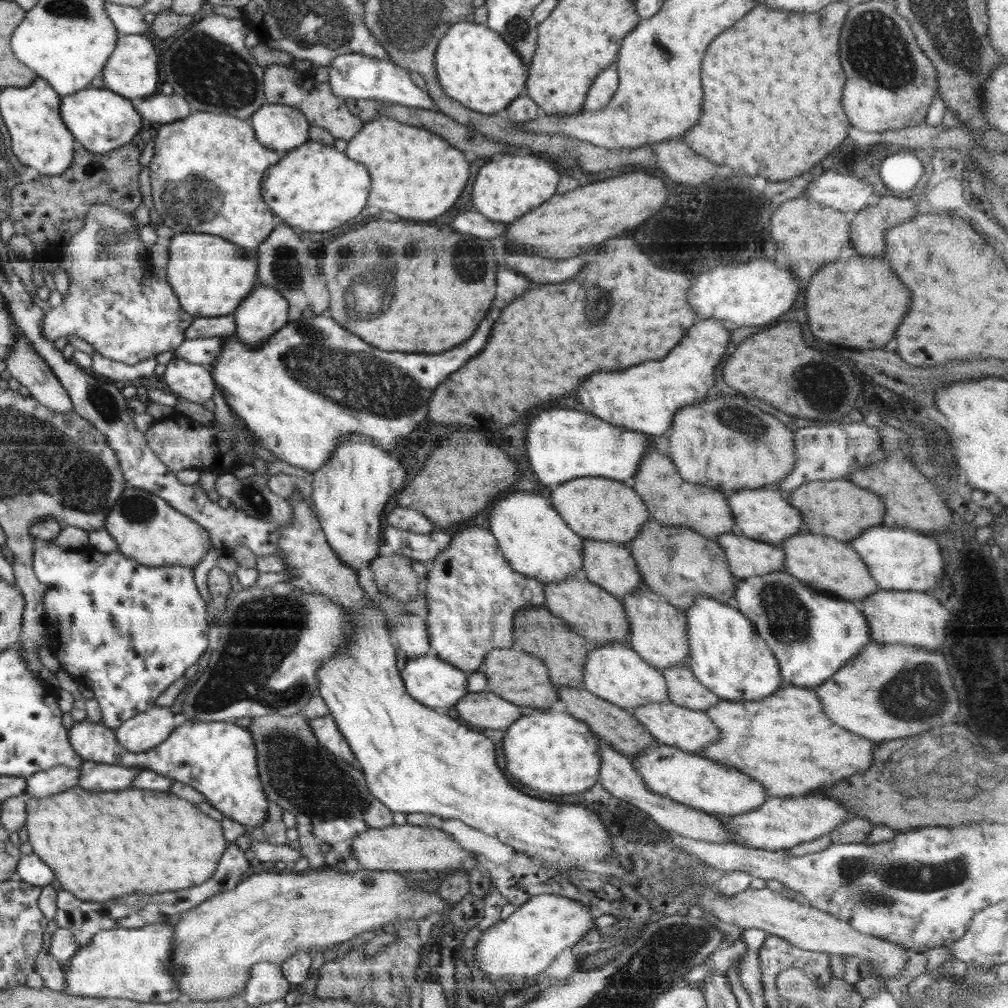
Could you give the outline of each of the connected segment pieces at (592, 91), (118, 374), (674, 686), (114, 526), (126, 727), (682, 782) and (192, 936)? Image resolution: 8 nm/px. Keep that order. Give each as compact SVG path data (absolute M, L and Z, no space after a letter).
M614 59L608 68L603 68L594 79L592 86L589 88L583 108L577 113L570 115L554 114L556 117L573 117L574 115L588 112L599 111L603 106L608 104L608 101L617 91L619 85L619 76L617 73L617 59Z
M94 352L94 356L92 356L92 366L89 372L109 381L136 380L153 374L157 364L155 358L147 358L146 361L140 361L135 365L131 365L112 360L106 356L102 356L98 352Z
M686 665L670 666L661 673L667 684L669 702L684 708L704 711L721 701L719 696L702 686Z
M130 485L128 494L124 494L124 498L120 498L120 502L116 502L116 506L113 506L111 512L108 513L106 524L103 527L117 542L120 554L136 559L140 564L146 566L161 567L179 564L196 568L212 548L208 531L195 520L172 508L163 498L156 496L153 492L143 488L130 488Z
M153 706L114 728L116 737L128 751L146 753L158 748L177 727L179 716L168 706Z
M658 741L631 758L631 763L652 794L660 794L661 797L705 813L726 816L748 813L757 810L768 798L764 786L760 786L760 782L748 778L746 774L725 765L721 766L701 754L688 753Z
M258 868L258 871L242 879L237 886L226 892L220 892L212 898L206 899L202 904L182 913L182 917L178 924L174 925L173 947L171 948L171 977L175 980L175 984L190 998L190 1000L220 1000L220 998L228 998L228 996L236 996L242 994L245 990L245 984L251 975L251 968L261 962L272 962L280 965L284 960L288 960L290 956L294 956L296 952L304 950L304 952L326 952L330 946L340 944L347 940L356 940L358 934L371 930L381 929L387 924L395 924L398 920L420 920L426 918L429 914L446 910L446 900L440 897L440 894L424 894L422 890L410 888L410 882L406 875L401 875L398 871L377 871L359 868L351 873L338 873L331 868L320 870L306 870L305 872L283 871L279 873L270 873Z

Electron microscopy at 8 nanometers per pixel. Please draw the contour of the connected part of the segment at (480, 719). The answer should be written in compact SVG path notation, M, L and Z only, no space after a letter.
M487 690L467 692L455 707L460 716L476 729L505 730L522 715L517 704Z

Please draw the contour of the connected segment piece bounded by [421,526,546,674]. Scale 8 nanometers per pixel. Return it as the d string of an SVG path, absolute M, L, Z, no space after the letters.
M470 526L458 531L444 549L428 564L428 576L424 580L425 601L429 608L429 643L437 655L452 666L472 673L480 670L486 655L495 648L513 648L513 622L517 610L525 606L544 607L546 597L543 583L516 572L500 550L494 535L486 528Z

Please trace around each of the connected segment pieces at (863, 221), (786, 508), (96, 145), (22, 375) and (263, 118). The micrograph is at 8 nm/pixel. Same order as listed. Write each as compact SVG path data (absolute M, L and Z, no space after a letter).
M884 196L880 202L876 202L876 199L866 207L864 210L851 215L850 218L850 230L849 241L853 244L857 256L874 257L884 256L885 252L885 232L892 226L900 226L908 220L914 218L914 208L916 204L908 198L898 198L898 196Z
M776 487L744 488L727 497L732 511L738 534L760 542L780 546L787 538L806 532L800 511L794 508L786 499L785 493Z
M88 86L86 90L70 94L63 98L64 122L68 130L75 135L83 148L92 152L111 153L121 146L127 145L142 128L142 117L136 112L134 104L115 91Z
M21 331L5 363L6 370L12 378L26 386L31 392L31 397L38 400L38 403L54 412L73 411L71 398L66 389Z
M267 103L248 119L256 140L279 154L309 141L310 123L292 106Z

